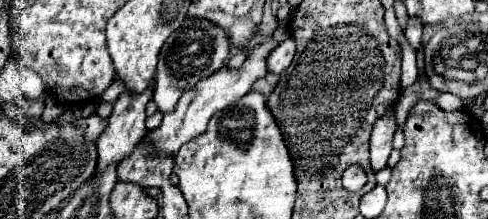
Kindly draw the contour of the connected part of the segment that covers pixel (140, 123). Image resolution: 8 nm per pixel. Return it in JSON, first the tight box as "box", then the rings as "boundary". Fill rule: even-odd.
{"box":[96,87,152,171],"boundary":[[[152,87],[140,95],[140,99],[124,99],[122,95],[114,103],[106,129],[96,141],[98,147],[98,171],[106,171],[110,163],[120,163],[132,149],[144,139],[146,131],[146,103],[152,99]]]}

